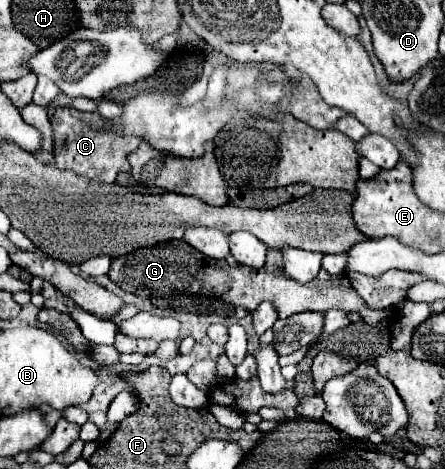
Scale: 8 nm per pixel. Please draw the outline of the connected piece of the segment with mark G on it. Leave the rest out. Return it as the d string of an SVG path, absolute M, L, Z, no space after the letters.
M172 240L166 244L140 248L132 254L112 258L108 276L122 290L132 292L140 298L168 298L168 294L206 294L206 296L214 294L246 310L254 310L262 300L270 300L274 302L280 318L286 318L298 312L328 312L332 308L338 308L344 312L360 312L362 320L388 320L396 312L394 306L384 310L370 308L356 294L356 290L350 288L350 282L346 282L346 276L330 276L326 270L320 270L316 280L310 280L308 284L300 284L292 278L286 278L284 274L276 274L278 262L280 262L280 252L270 250L270 264L262 266L260 270L248 268L248 266L230 266L222 260L206 258L202 252L198 252L184 240Z

